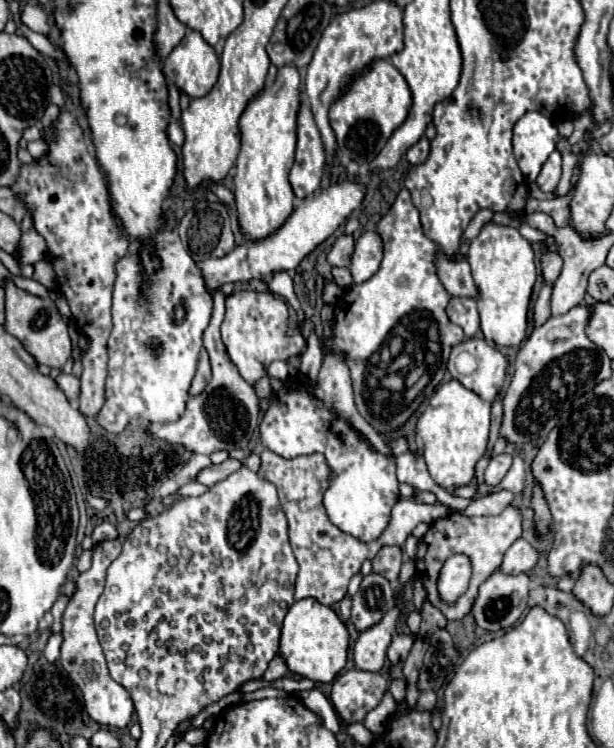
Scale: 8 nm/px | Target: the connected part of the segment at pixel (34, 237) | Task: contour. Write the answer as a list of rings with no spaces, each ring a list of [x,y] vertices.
[[[29,211],[23,221],[21,221],[21,253],[19,253],[19,263],[25,265],[25,263],[31,263],[35,265],[37,261],[45,259],[45,253],[47,253],[47,243],[45,239],[37,233],[35,225],[33,225],[33,211]]]

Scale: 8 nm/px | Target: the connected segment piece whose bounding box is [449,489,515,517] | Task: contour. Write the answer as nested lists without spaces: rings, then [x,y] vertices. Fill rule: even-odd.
[[[501,489],[501,491],[489,493],[485,497],[471,501],[471,505],[465,507],[465,509],[451,509],[449,507],[449,513],[463,513],[463,515],[469,515],[469,517],[473,517],[473,515],[497,515],[513,501],[513,497],[515,495],[511,491]]]

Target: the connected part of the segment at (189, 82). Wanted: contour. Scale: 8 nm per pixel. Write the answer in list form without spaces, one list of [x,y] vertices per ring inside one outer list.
[[[189,29],[183,41],[163,59],[163,75],[189,97],[203,97],[219,77],[219,55],[201,37]]]

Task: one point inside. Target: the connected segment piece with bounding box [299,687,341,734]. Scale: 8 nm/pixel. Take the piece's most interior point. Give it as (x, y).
(315, 700)

